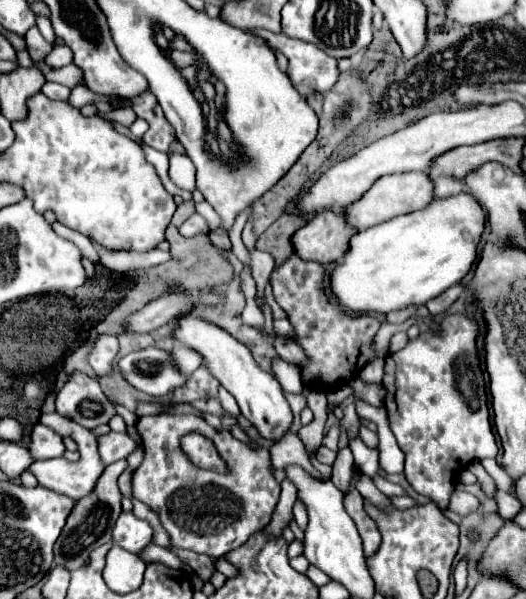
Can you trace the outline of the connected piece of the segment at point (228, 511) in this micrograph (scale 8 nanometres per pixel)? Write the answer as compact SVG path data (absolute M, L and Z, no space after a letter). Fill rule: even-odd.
M193 414L141 416L137 420L137 432L143 444L143 462L131 478L133 496L159 514L175 548L219 558L243 546L271 521L281 484L273 474L275 468L267 448L251 448L249 444L233 438L227 428L215 430ZM191 430L197 430L215 442L231 468L229 474L223 476L199 470L187 462L187 456L179 448L179 438Z

